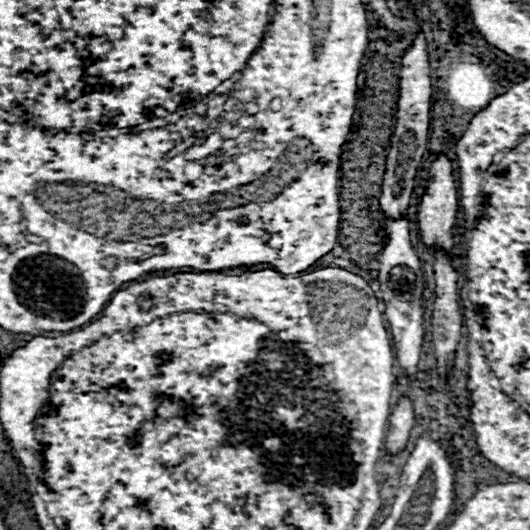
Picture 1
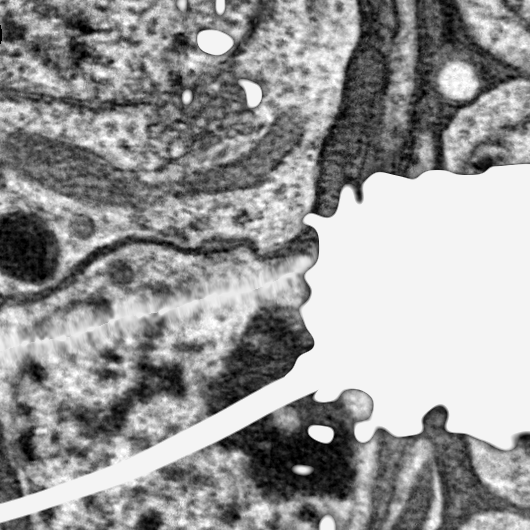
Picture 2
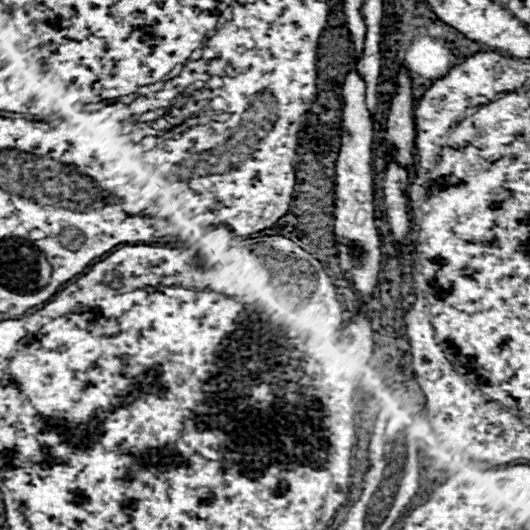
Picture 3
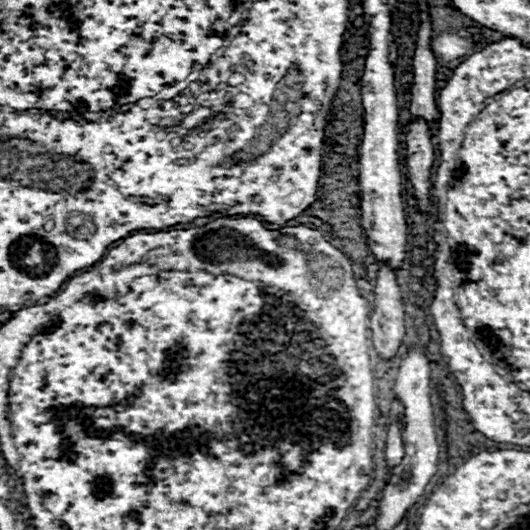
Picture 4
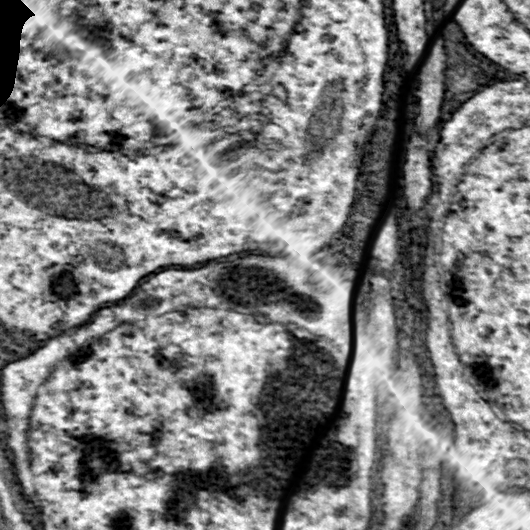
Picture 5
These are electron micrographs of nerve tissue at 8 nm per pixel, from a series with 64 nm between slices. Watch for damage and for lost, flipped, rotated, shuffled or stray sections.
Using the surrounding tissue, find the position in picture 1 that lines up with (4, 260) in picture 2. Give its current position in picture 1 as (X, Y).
(30, 301)

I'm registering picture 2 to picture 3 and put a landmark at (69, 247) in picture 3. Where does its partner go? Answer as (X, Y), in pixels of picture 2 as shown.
(74, 232)

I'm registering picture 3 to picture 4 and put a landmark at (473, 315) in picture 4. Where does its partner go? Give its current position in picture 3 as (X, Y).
(442, 327)

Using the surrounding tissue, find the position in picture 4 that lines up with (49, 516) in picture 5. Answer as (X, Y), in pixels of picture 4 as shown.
(31, 487)

